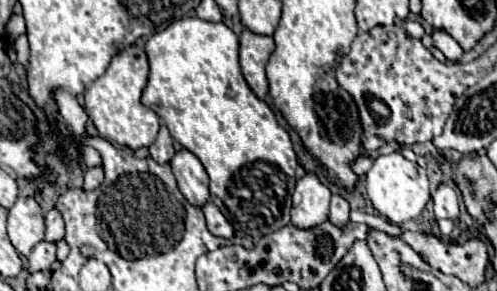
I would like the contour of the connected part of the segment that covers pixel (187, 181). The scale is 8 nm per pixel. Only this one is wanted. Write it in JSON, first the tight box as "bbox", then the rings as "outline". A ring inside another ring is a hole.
{"bbox":[170,149,210,207],"outline":[[[182,149],[174,155],[170,165],[174,169],[174,177],[178,181],[178,189],[182,191],[182,195],[194,207],[204,207],[210,201],[210,193],[208,193],[208,175],[202,163],[190,151]]]}

